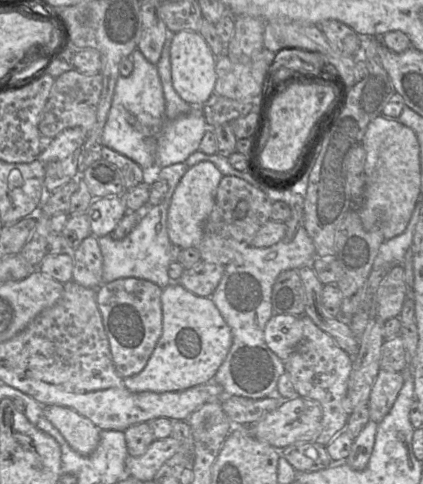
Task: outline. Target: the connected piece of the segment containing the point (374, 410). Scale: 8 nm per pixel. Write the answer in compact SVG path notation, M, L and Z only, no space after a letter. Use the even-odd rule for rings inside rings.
M380 369L369 396L370 420L379 424L388 414L404 384L405 373Z

